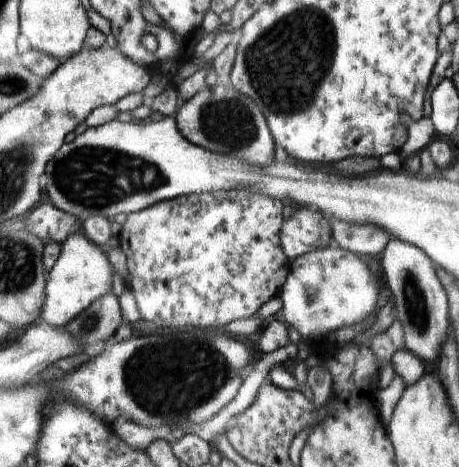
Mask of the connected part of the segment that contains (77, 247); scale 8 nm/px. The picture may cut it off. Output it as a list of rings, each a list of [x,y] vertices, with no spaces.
[[[83,232],[74,234],[62,242],[61,252],[49,274],[46,286],[46,308],[43,309],[40,320],[45,320],[47,324],[57,328],[64,328],[111,288],[109,260],[99,245],[91,242]]]

